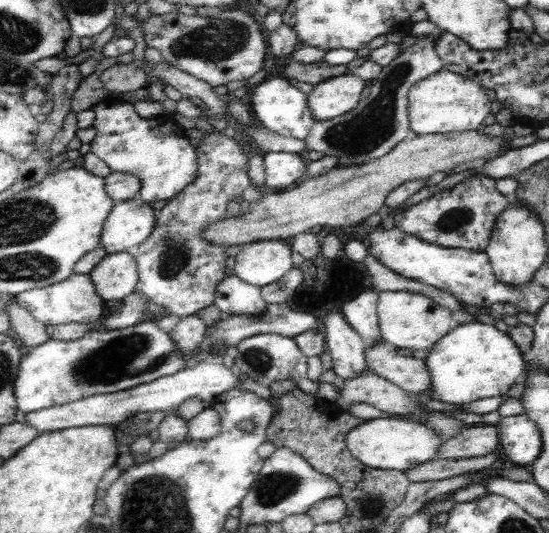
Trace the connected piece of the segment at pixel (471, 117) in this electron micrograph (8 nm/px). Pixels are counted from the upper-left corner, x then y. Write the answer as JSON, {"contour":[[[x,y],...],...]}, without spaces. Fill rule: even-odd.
{"contour":[[[443,68],[411,86],[408,92],[408,112],[412,135],[480,130],[483,120],[491,113],[491,100],[477,82]]]}

